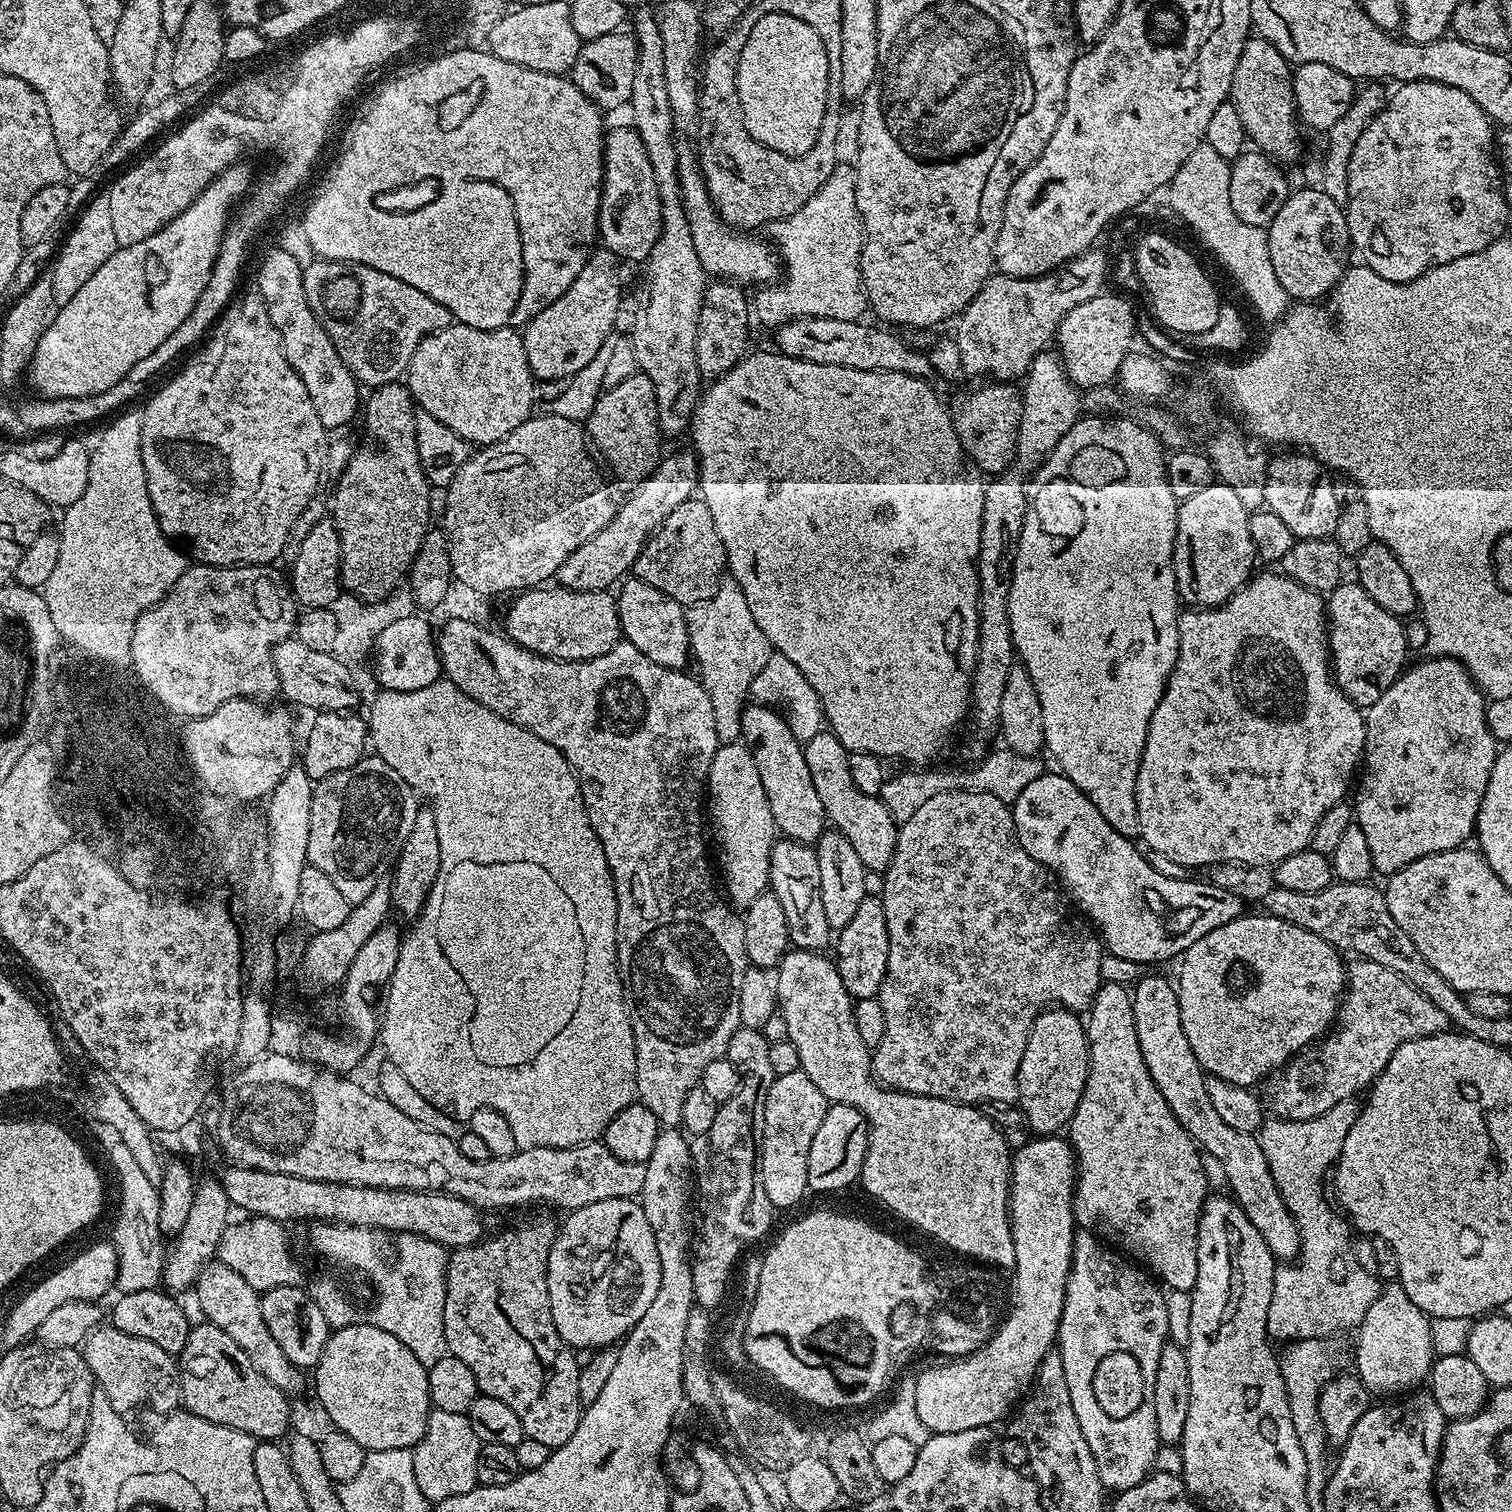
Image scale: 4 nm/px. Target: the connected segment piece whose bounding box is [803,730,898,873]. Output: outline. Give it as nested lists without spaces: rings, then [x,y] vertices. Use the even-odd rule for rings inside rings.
[[[823,730],[815,734],[803,745],[803,750],[806,766],[810,766],[810,778],[814,778],[814,790],[818,790],[818,798],[822,798],[827,823],[835,831],[841,832],[850,846],[854,846],[864,869],[883,873],[894,858],[898,821],[892,817],[890,810],[886,810],[879,796],[862,794],[862,790],[854,786],[850,779],[849,752],[832,731]]]

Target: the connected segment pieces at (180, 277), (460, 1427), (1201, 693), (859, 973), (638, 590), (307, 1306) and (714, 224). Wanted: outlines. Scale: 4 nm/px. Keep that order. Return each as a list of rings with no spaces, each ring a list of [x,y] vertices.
[[[244,162],[235,163],[205,188],[204,192],[164,228],[125,248],[118,247],[94,274],[87,278],[40,336],[26,364],[26,376],[37,397],[46,399],[86,398],[102,394],[128,378],[139,359],[154,352],[185,322],[210,281],[224,229],[234,205],[249,195],[252,172]]]
[[[432,1408],[428,1413],[426,1434],[422,1434],[412,1449],[414,1479],[418,1481],[418,1490],[422,1490],[430,1502],[454,1498],[474,1490],[478,1486],[476,1479],[480,1445],[478,1434],[474,1434],[474,1426],[470,1426],[467,1414],[450,1414],[450,1410]]]
[[[1264,570],[1236,591],[1225,604],[1218,608],[1197,607],[1181,611],[1178,622],[1178,658],[1174,662],[1164,693],[1148,723],[1146,746],[1140,759],[1136,779],[1136,809],[1138,822],[1145,840],[1160,856],[1165,856],[1180,868],[1207,869],[1210,864],[1235,862],[1240,866],[1268,868],[1280,864],[1290,854],[1298,854],[1309,847],[1320,819],[1331,807],[1341,803],[1348,792],[1348,783],[1357,775],[1364,754],[1366,716],[1348,696],[1341,692],[1332,678],[1326,604],[1321,593],[1313,592],[1306,585],[1291,580],[1276,570]]]
[[[867,895],[858,905],[858,910],[846,926],[839,929],[834,940],[836,956],[834,963],[842,978],[842,986],[856,1000],[871,1000],[879,997],[880,987],[886,978],[888,961],[888,931],[886,930],[886,910],[880,896]]]
[[[635,578],[625,579],[619,585],[615,597],[620,630],[627,643],[642,650],[642,654],[646,654],[650,662],[658,662],[658,666],[677,670],[689,667],[690,633],[685,605],[679,604],[662,590],[654,590],[654,586]]]
[[[279,1284],[261,1295],[260,1305],[262,1318],[266,1318],[266,1326],[270,1326],[270,1334],[274,1334],[274,1339],[278,1341],[278,1346],[282,1346],[286,1358],[290,1358],[290,1362],[302,1370],[315,1369],[326,1350],[330,1329],[326,1314],[322,1314],[311,1291],[304,1289],[303,1292],[296,1284]]]
[[[691,147],[688,148],[679,149],[678,178],[686,222],[690,222],[690,238],[694,238],[694,251],[698,254],[698,262],[702,262],[702,270],[709,277],[731,280],[741,286],[767,286],[773,283],[782,272],[780,257],[774,251],[773,245],[768,242],[763,244],[752,237],[755,235],[730,227],[716,213],[716,207],[712,205],[712,199],[704,185],[697,153]]]

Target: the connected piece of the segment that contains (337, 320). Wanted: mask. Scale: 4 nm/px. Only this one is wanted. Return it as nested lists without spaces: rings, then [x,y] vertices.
[[[312,258],[303,269],[306,302],[310,302],[321,326],[330,334],[338,358],[346,362],[352,377],[369,389],[399,381],[407,373],[410,358],[420,343],[453,323],[450,310],[442,302],[434,302],[422,290],[414,290],[414,286],[382,270],[319,258]]]

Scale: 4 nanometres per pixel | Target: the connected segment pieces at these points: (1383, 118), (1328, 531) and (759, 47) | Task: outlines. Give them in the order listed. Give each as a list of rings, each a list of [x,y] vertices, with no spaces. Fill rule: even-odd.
[[[1410,80],[1399,85],[1400,88],[1385,103],[1384,109],[1377,113],[1366,126],[1362,138],[1354,146],[1354,154],[1350,154],[1350,166],[1348,167],[1348,204],[1344,208],[1344,217],[1348,223],[1348,239],[1351,247],[1360,255],[1359,259],[1374,269],[1382,278],[1390,282],[1410,282],[1418,278],[1426,270],[1434,266],[1442,266],[1446,262],[1454,262],[1454,258],[1466,258],[1466,254],[1478,254],[1486,250],[1495,240],[1505,235],[1504,227],[1510,220],[1510,214],[1506,210],[1506,198],[1504,197],[1504,185],[1502,172],[1494,159],[1494,132],[1484,111],[1470,98],[1470,94],[1462,94],[1454,86],[1446,86],[1429,80]]]
[[[1286,450],[1282,454],[1273,455],[1268,462],[1264,499],[1267,511],[1278,514],[1297,541],[1331,537],[1338,526],[1342,500],[1336,497],[1331,482],[1324,477],[1325,465],[1299,450]]]
[[[771,12],[754,24],[738,60],[736,85],[740,109],[743,112],[743,125],[755,141],[769,146],[788,157],[805,156],[813,149],[820,137],[821,124],[828,111],[828,58],[827,41],[819,37],[810,24],[799,21],[793,15]]]

